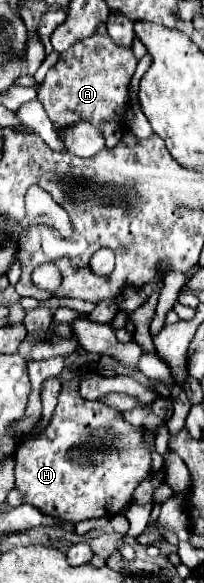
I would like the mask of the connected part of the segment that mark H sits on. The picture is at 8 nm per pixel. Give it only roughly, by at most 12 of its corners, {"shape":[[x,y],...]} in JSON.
{"shape":[[62,384],[16,446],[16,488],[74,524],[152,474],[148,428]]}

